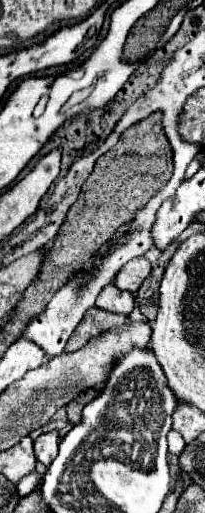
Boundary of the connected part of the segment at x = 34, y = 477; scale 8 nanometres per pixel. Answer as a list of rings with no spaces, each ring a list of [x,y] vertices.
[[[33,469],[27,477],[23,477],[23,479],[17,483],[17,491],[19,491],[19,495],[21,495],[21,497],[29,495],[29,493],[39,485],[41,479],[43,479],[43,475],[41,475],[37,469]]]

